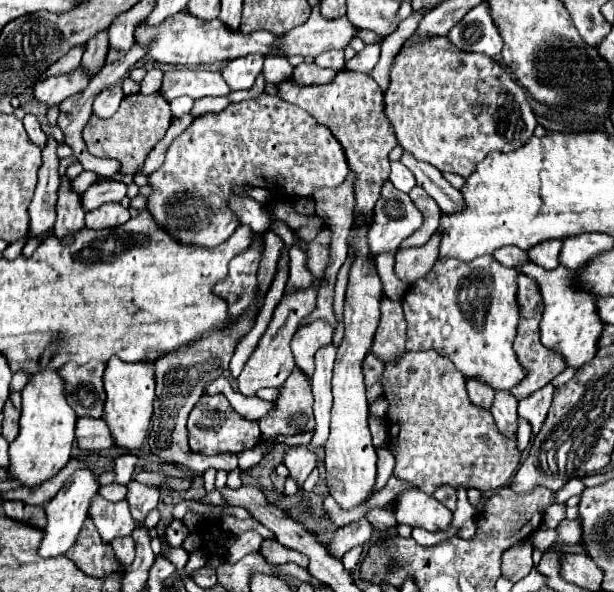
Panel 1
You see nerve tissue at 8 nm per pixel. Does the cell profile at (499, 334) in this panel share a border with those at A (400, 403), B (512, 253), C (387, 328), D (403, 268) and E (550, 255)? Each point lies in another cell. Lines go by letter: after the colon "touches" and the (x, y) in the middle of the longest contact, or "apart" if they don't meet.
A: touches (443, 356)
B: touches (500, 262)
C: touches (405, 324)
D: touches (424, 274)
E: apart

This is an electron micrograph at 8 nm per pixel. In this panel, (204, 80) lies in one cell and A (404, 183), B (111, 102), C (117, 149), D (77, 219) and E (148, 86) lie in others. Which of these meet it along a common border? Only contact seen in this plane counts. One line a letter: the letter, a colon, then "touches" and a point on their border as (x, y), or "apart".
A: apart
B: apart
C: touches (163, 96)
D: apart
E: touches (161, 82)

